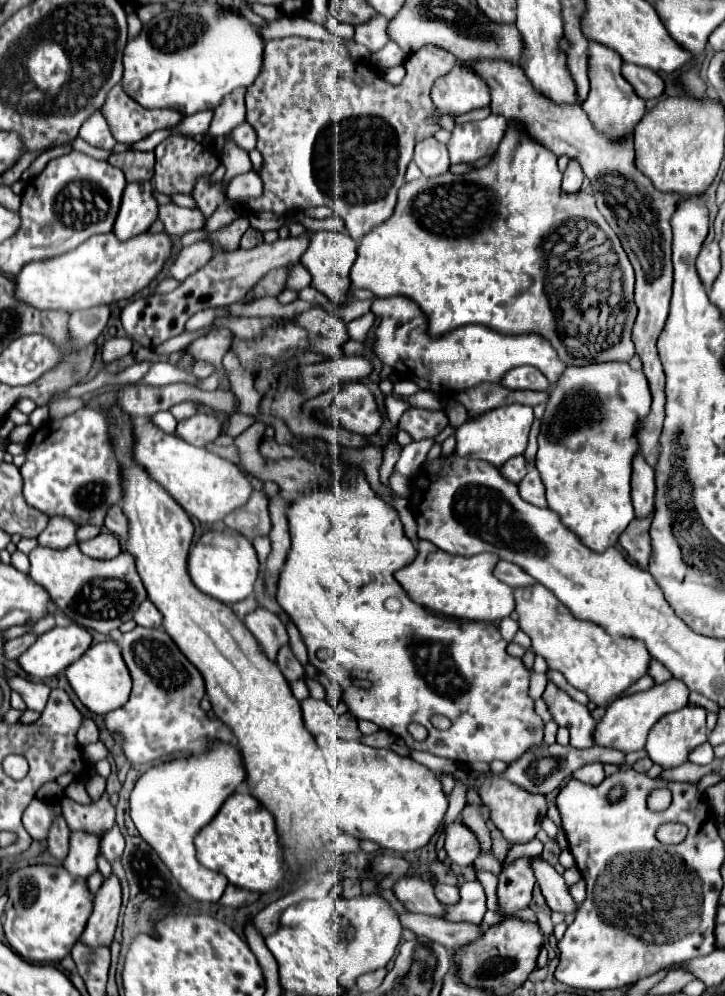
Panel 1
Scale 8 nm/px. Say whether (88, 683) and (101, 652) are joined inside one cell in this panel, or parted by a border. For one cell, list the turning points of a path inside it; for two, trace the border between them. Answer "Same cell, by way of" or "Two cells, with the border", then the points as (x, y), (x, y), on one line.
Same cell, by way of (98, 670)

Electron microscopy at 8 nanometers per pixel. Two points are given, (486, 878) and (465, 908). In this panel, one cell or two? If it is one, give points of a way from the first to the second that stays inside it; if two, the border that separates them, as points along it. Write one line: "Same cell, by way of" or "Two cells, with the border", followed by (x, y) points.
Two cells, with the border (477, 878), (482, 882), (482, 885), (485, 889), (485, 894), (487, 897), (487, 909)

